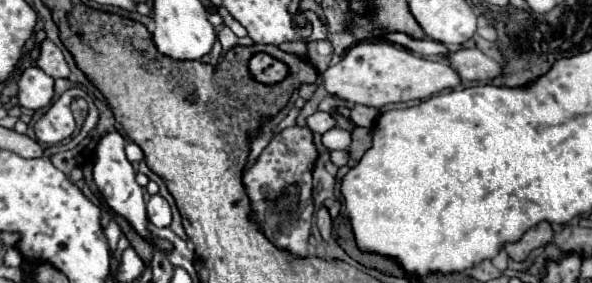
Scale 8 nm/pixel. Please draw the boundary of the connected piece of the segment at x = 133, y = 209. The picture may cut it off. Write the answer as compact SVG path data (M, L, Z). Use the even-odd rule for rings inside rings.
M113 131L107 133L99 139L97 143L97 163L93 167L93 179L97 183L99 193L103 195L103 201L111 207L111 211L115 211L117 215L125 217L129 221L129 225L137 231L137 235L141 235L147 243L151 243L155 249L159 249L163 255L173 251L173 245L167 239L155 237L149 229L147 229L147 211L145 211L145 201L143 201L143 189L137 185L135 181L135 169L131 167L131 163L125 157L125 139L121 133Z

